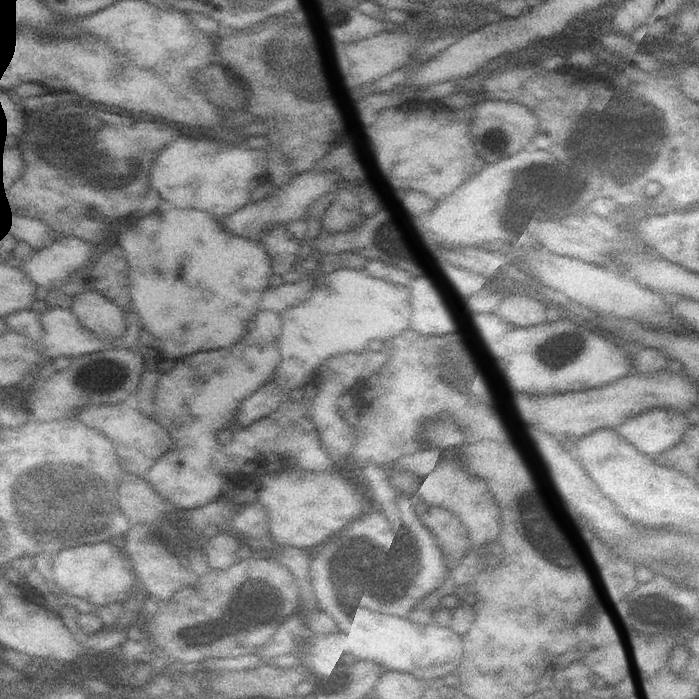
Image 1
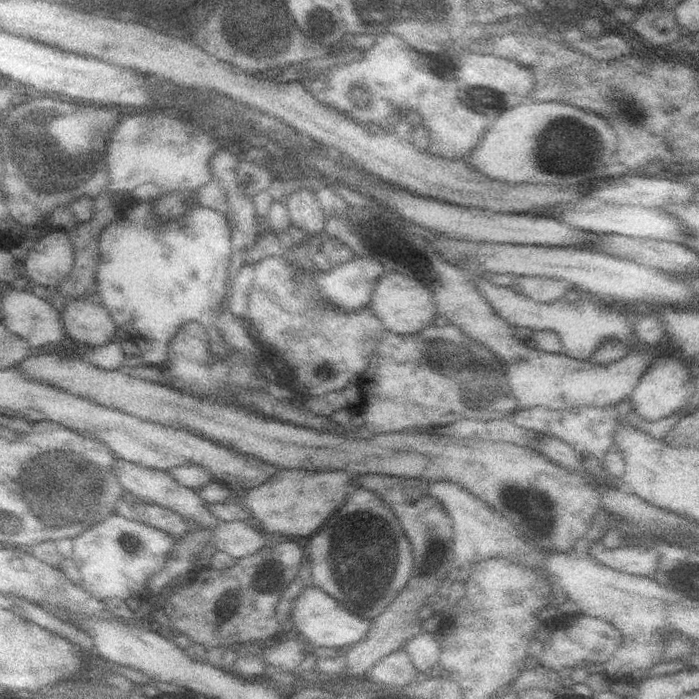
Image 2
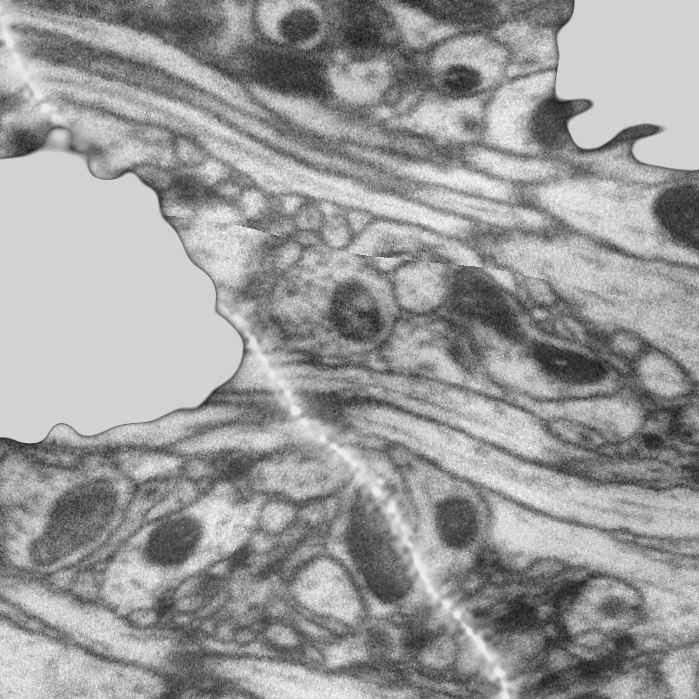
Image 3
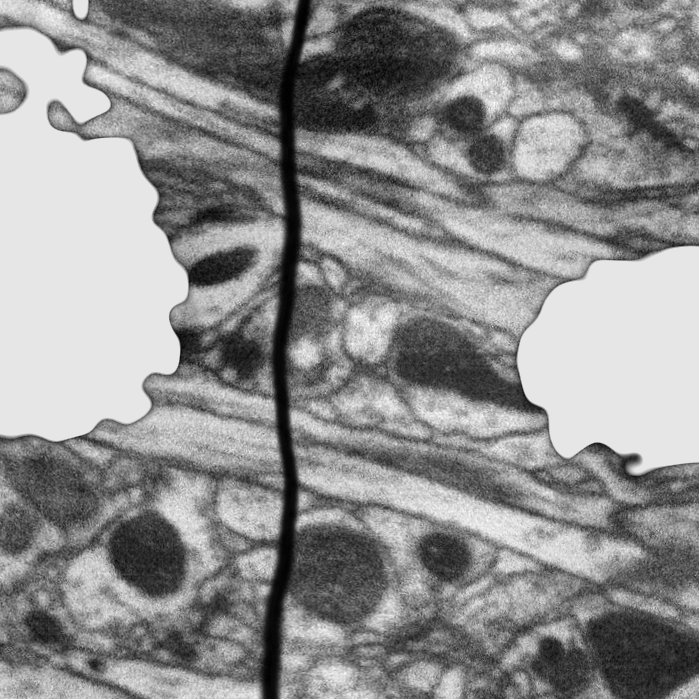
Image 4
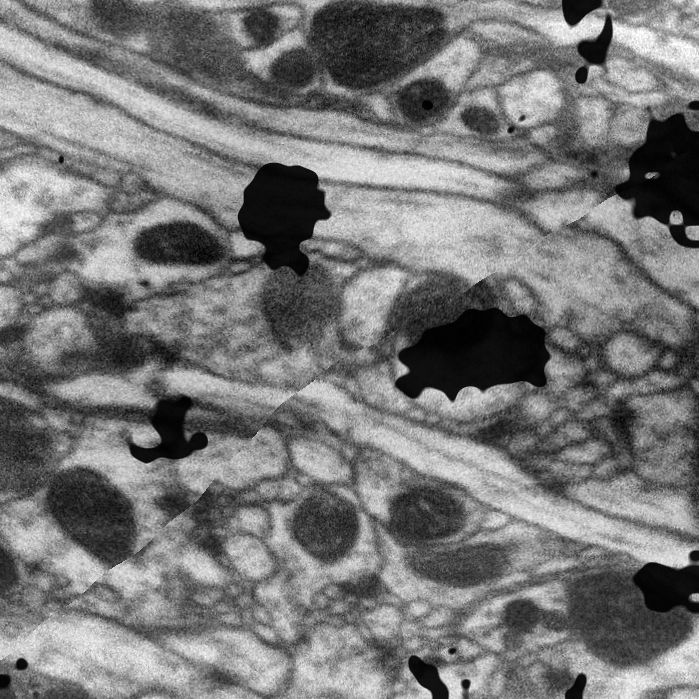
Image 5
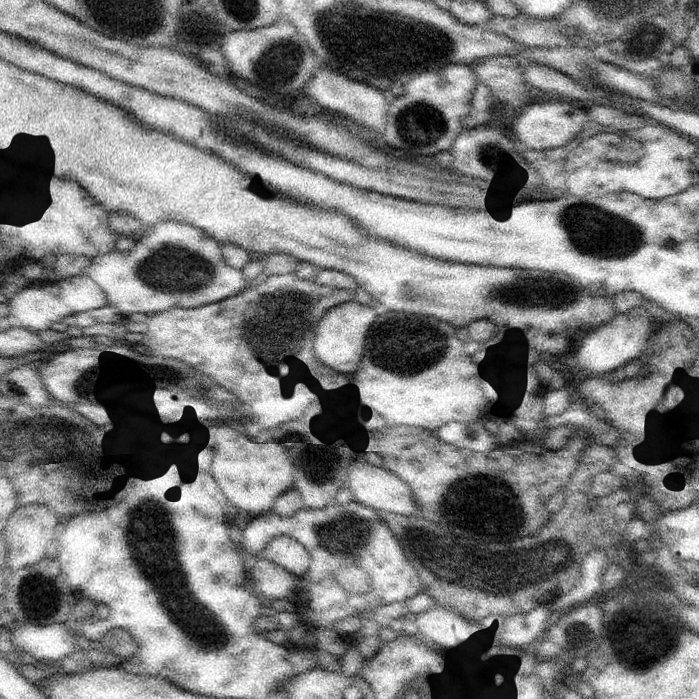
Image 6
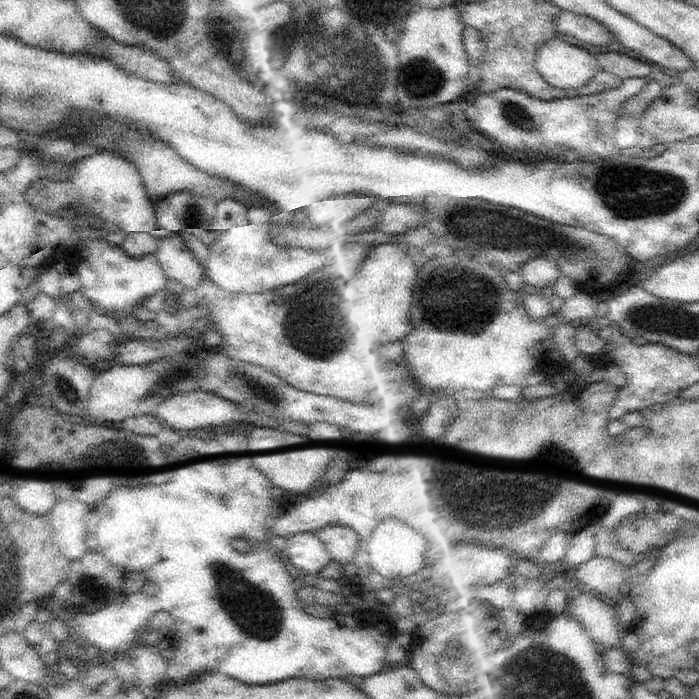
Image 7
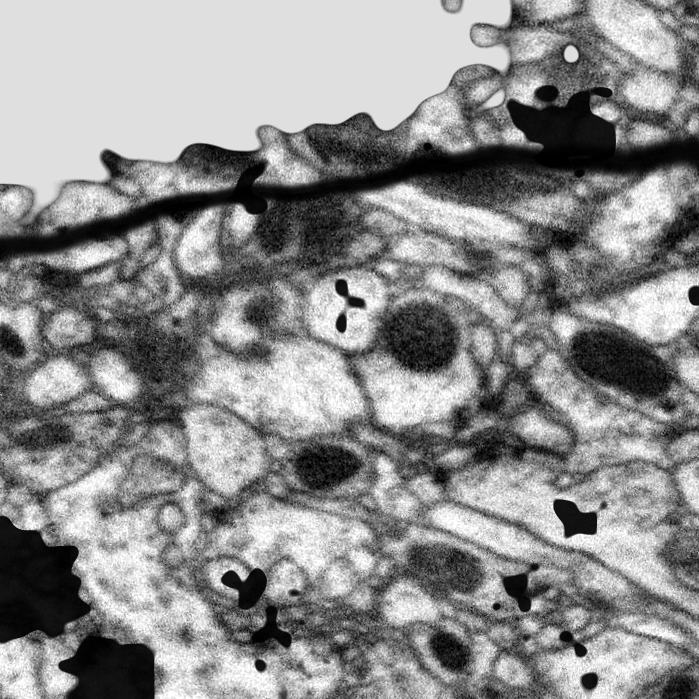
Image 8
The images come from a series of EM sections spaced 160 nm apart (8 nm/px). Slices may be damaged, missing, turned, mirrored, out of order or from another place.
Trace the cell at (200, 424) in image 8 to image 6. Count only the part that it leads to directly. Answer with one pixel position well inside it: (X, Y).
(250, 469)

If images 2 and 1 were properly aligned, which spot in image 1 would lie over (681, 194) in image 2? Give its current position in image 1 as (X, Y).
(665, 231)

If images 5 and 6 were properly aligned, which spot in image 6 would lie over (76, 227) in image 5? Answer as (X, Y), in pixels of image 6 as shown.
(68, 264)

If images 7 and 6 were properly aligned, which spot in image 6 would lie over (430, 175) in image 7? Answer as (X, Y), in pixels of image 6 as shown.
(419, 236)

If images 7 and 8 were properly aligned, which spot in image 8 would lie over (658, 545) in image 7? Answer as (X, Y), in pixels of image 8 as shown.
(587, 627)

